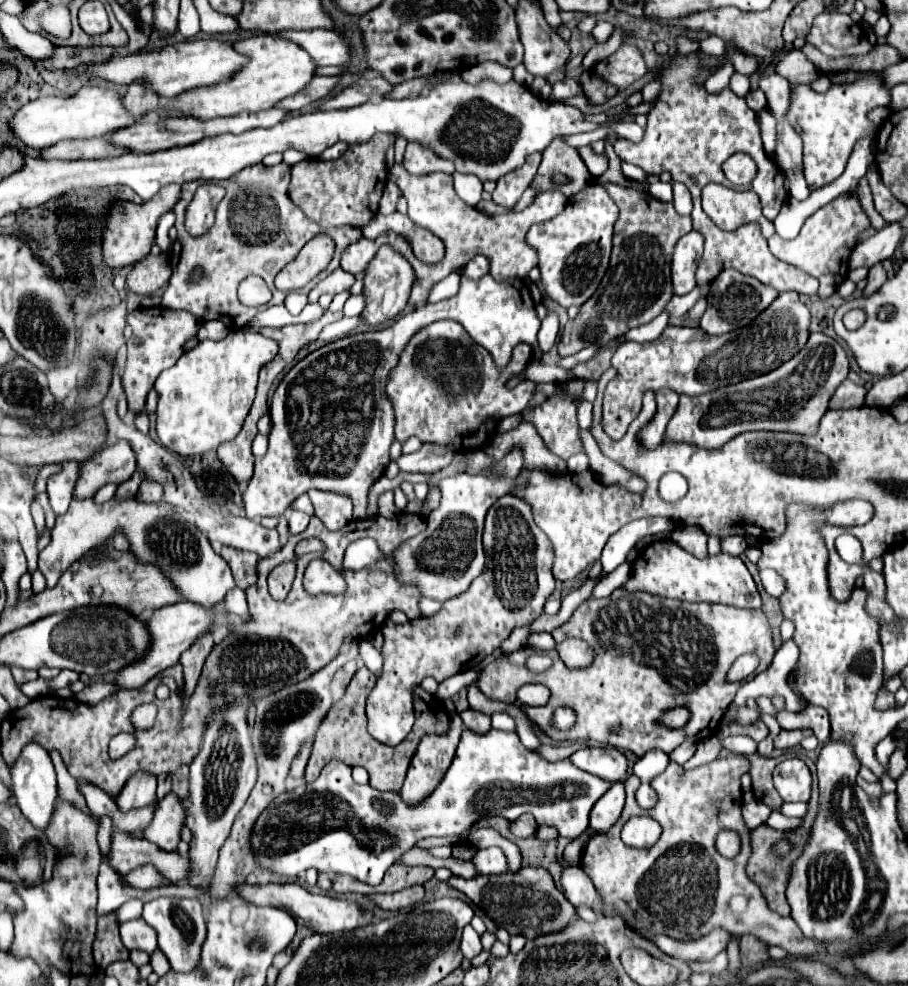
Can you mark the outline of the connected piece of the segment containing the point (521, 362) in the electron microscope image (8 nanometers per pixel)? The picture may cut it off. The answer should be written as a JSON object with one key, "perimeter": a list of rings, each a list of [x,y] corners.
{"perimeter":[[[452,320],[432,322],[430,326],[424,326],[414,334],[414,338],[406,344],[406,350],[402,350],[398,366],[392,370],[388,382],[386,382],[386,396],[390,398],[394,406],[396,426],[394,434],[396,438],[420,438],[422,444],[440,444],[440,446],[452,446],[456,452],[476,450],[482,448],[490,439],[503,419],[510,414],[518,414],[528,406],[535,390],[536,383],[523,381],[515,388],[506,388],[506,380],[518,372],[522,372],[532,360],[532,348],[528,344],[518,344],[512,352],[512,360],[506,368],[498,368],[490,356],[490,352],[482,346],[478,346],[466,330]]]}

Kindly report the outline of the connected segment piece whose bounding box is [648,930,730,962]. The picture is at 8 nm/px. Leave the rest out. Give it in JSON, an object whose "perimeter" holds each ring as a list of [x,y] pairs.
{"perimeter":[[[712,930],[710,934],[706,934],[694,942],[676,942],[668,936],[648,936],[648,940],[652,940],[662,952],[666,952],[678,960],[692,962],[692,960],[710,960],[716,954],[720,954],[722,950],[726,950],[726,944],[730,942],[730,932]]]}

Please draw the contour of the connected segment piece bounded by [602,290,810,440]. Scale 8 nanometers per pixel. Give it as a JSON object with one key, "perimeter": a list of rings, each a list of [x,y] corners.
{"perimeter":[[[792,290],[780,292],[778,298],[748,326],[734,330],[730,334],[704,334],[698,328],[684,326],[668,326],[664,334],[652,342],[622,342],[614,356],[612,366],[618,370],[616,378],[608,382],[604,390],[604,414],[602,414],[602,430],[620,440],[630,422],[638,416],[642,406],[642,394],[646,390],[672,388],[678,394],[698,396],[718,386],[736,384],[746,378],[754,378],[776,370],[780,364],[790,360],[794,354],[806,346],[810,336],[810,312],[800,302],[800,296]]]}

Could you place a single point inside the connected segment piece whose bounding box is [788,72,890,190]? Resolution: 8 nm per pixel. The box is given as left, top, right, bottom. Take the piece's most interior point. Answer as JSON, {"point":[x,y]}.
{"point":[829,124]}

